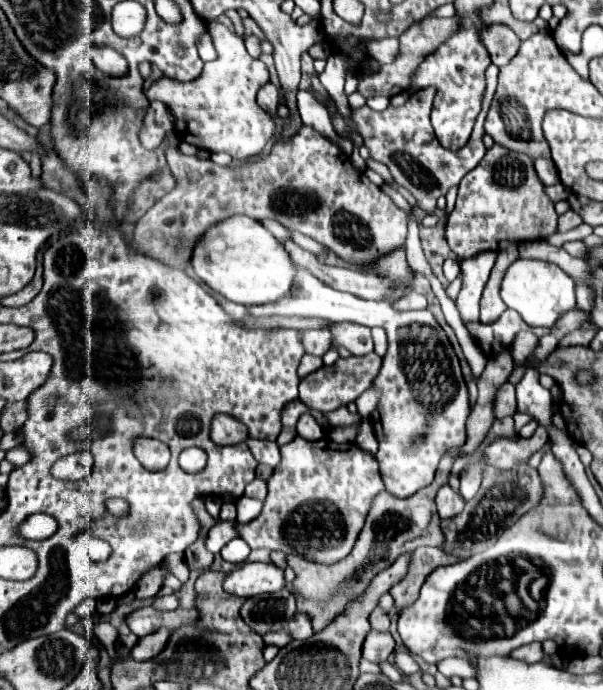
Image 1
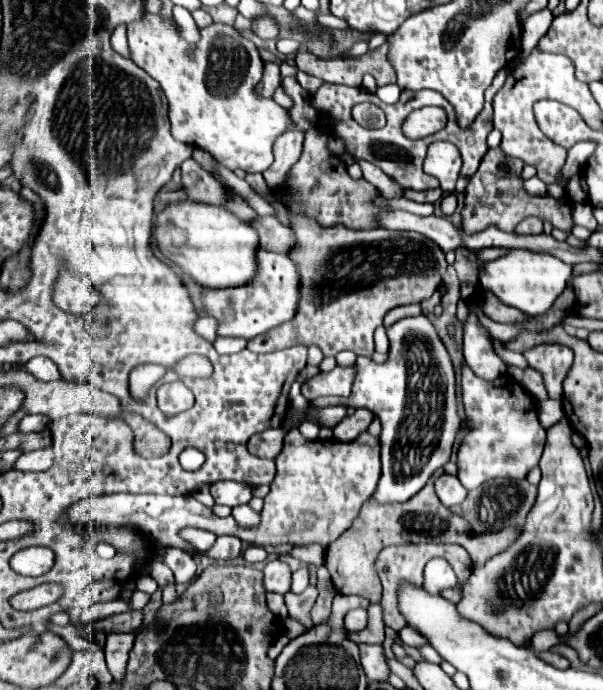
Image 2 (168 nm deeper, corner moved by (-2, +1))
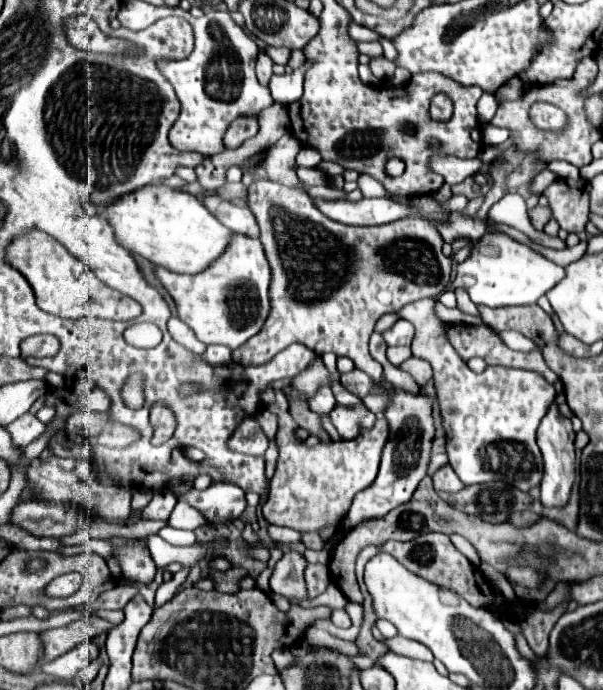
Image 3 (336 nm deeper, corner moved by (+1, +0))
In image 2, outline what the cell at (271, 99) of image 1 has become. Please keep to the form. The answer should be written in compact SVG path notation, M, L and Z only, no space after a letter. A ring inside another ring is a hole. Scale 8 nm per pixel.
M266 63L266 65L264 65L264 77L262 77L262 81L258 83L256 93L258 93L260 97L272 99L272 95L274 95L274 91L278 89L280 81L282 81L280 67L278 67L276 63Z

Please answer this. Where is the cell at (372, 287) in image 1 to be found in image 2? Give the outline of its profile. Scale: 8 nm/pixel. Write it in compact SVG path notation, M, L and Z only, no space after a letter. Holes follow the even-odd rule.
M258 217L256 221L252 221L252 227L258 231L260 243L266 251L290 255L294 251L294 245L298 245L292 229L282 225L274 217Z

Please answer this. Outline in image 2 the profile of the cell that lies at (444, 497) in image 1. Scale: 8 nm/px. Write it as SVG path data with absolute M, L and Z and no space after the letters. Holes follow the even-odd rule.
M444 473L442 477L436 479L436 495L450 509L450 507L460 505L466 499L466 489L458 481L458 477Z

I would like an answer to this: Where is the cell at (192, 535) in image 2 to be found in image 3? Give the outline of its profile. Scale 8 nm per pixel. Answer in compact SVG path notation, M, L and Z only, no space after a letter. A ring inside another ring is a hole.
M161 528L159 536L169 542L169 544L177 544L177 546L191 546L195 542L195 534L191 530L179 530L179 528Z

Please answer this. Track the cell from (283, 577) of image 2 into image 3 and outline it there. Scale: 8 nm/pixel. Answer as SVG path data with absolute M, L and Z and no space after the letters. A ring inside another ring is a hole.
M289 550L283 554L283 558L275 564L275 570L269 578L269 586L273 592L285 596L285 598L307 598L307 586L303 580L303 572L307 568L307 560L303 554Z

